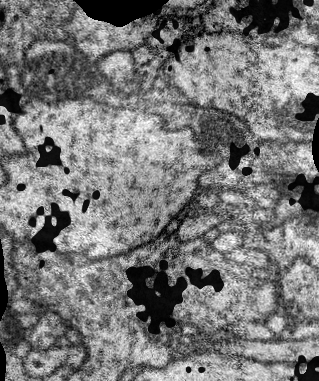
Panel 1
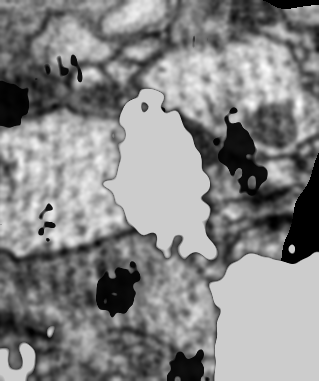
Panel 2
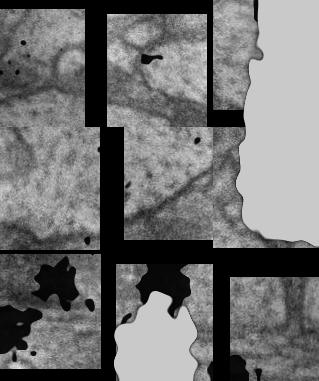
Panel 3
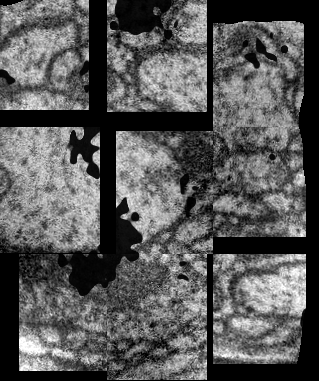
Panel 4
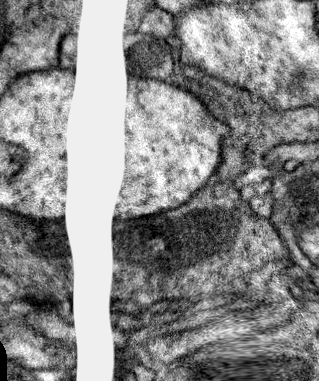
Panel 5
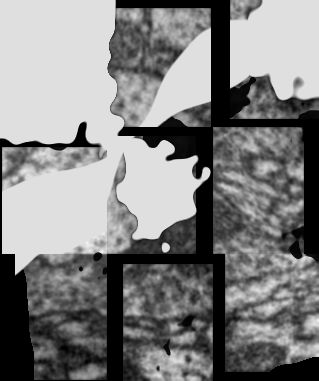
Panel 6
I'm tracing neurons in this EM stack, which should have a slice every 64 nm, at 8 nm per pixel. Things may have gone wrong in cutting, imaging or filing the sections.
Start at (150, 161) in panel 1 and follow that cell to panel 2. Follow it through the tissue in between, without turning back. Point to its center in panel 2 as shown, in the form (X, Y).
(70, 181)

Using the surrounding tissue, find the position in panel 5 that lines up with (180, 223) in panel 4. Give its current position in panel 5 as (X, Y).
(218, 167)

